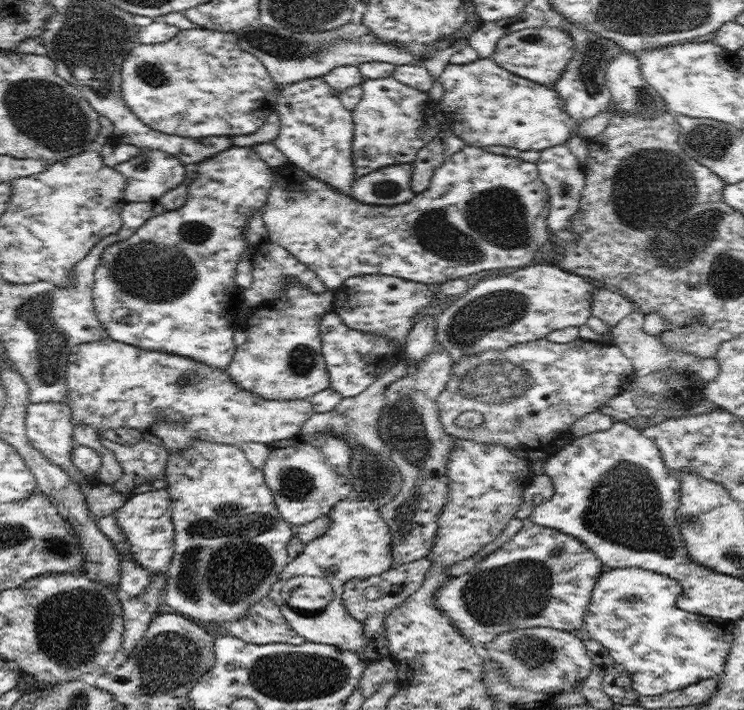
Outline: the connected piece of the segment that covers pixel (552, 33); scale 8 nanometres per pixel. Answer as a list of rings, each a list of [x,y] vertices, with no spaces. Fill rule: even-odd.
[[[541,26],[523,28],[501,38],[489,57],[515,75],[550,87],[562,76],[573,54],[574,41],[571,39],[571,34],[567,34],[561,28]]]

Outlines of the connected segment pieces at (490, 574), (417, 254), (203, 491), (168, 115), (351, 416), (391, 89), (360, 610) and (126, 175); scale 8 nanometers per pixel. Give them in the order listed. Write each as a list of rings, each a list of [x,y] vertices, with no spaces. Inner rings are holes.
[[[528,517],[522,519],[520,530],[498,550],[485,556],[470,572],[448,580],[437,592],[435,605],[479,651],[499,634],[517,628],[544,626],[572,633],[584,628],[587,606],[596,580],[604,569],[602,562],[582,540],[555,528],[540,526]]]
[[[466,145],[457,151],[450,158],[447,158],[440,168],[432,174],[431,183],[424,192],[415,193],[414,198],[404,204],[393,204],[392,206],[369,205],[358,202],[351,195],[345,195],[335,188],[332,188],[322,179],[308,175],[307,172],[299,166],[288,164],[279,169],[273,169],[274,182],[269,194],[267,204],[263,210],[263,221],[269,232],[269,242],[278,243],[286,250],[290,251],[302,264],[305,264],[310,270],[313,270],[322,282],[334,290],[351,276],[385,274],[388,276],[402,277],[406,280],[414,280],[424,284],[441,284],[448,280],[465,277],[467,279],[475,276],[482,270],[500,270],[500,268],[522,268],[531,264],[534,253],[541,250],[541,246],[550,240],[551,232],[547,225],[547,218],[550,214],[550,195],[548,187],[542,182],[536,163],[530,163],[506,155],[497,155],[488,151],[486,148],[473,147]]]
[[[196,440],[190,449],[186,451],[168,451],[168,462],[166,465],[166,478],[163,483],[172,499],[172,522],[175,526],[175,539],[173,557],[167,568],[166,595],[165,601],[168,607],[173,608],[175,613],[186,614],[194,622],[202,624],[224,624],[234,622],[246,616],[246,611],[258,602],[263,596],[271,591],[272,586],[277,582],[279,574],[289,563],[287,546],[291,538],[296,534],[295,528],[285,522],[280,516],[277,504],[274,502],[270,487],[265,483],[262,469],[254,468],[254,465],[245,456],[244,451],[238,445],[226,445],[208,443],[208,441]]]
[[[196,27],[192,29],[180,29],[173,39],[163,43],[142,44],[139,40],[133,44],[131,51],[126,55],[121,66],[121,91],[124,103],[131,112],[144,124],[154,130],[165,132],[169,135],[202,138],[205,136],[232,136],[238,134],[254,134],[265,124],[268,114],[274,110],[281,87],[279,87],[264,66],[264,63],[250,52],[242,50],[238,46],[235,32],[222,32],[219,30],[204,29]]]
[[[403,357],[388,373],[384,373],[364,392],[353,397],[343,397],[336,408],[330,412],[314,412],[299,432],[299,436],[305,438],[310,437],[314,432],[333,432],[339,438],[344,438],[352,451],[350,470],[354,479],[355,494],[362,500],[377,502],[380,507],[395,498],[403,483],[403,476],[391,459],[390,448],[382,441],[378,423],[384,410],[386,389],[390,387],[390,384],[402,380],[407,374],[406,370],[408,370],[407,359]]]
[[[392,75],[376,80],[364,79],[362,83],[362,98],[356,109],[352,111],[355,124],[353,128],[352,154],[356,179],[379,168],[412,163],[419,150],[424,148],[444,128],[435,119],[434,101],[432,101],[427,92],[406,86]]]
[[[426,558],[414,560],[403,565],[395,566],[386,572],[376,576],[364,578],[351,578],[344,584],[343,603],[347,611],[360,622],[378,613],[388,612],[398,608],[411,594],[418,591],[426,580],[427,570],[430,570],[431,562]]]
[[[140,148],[141,154],[133,156],[117,164],[115,169],[125,180],[125,199],[127,202],[150,202],[158,200],[170,189],[176,188],[186,176],[186,167],[180,162],[178,156],[169,152],[159,150],[159,148]]]

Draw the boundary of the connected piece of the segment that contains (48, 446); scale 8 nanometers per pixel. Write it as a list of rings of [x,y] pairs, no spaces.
[[[43,402],[43,403],[30,403],[27,406],[26,413],[26,432],[30,444],[44,455],[47,459],[51,460],[52,464],[61,466],[66,472],[71,474],[71,477],[82,487],[85,491],[100,484],[100,480],[91,480],[89,476],[84,476],[77,466],[73,465],[71,461],[72,450],[75,448],[76,443],[73,440],[73,427],[71,421],[72,411],[68,404],[61,402]]]

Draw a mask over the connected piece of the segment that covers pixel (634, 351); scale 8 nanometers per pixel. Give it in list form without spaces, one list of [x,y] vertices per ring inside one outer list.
[[[636,310],[628,314],[621,322],[618,322],[616,326],[609,330],[612,337],[614,337],[614,345],[626,358],[631,360],[634,376],[646,377],[651,373],[669,368],[670,370],[685,372],[688,375],[697,374],[704,384],[716,381],[716,377],[720,373],[716,358],[697,358],[692,353],[688,353],[688,351],[672,351],[672,349],[662,345],[660,335],[648,335],[645,325],[646,314]]]

